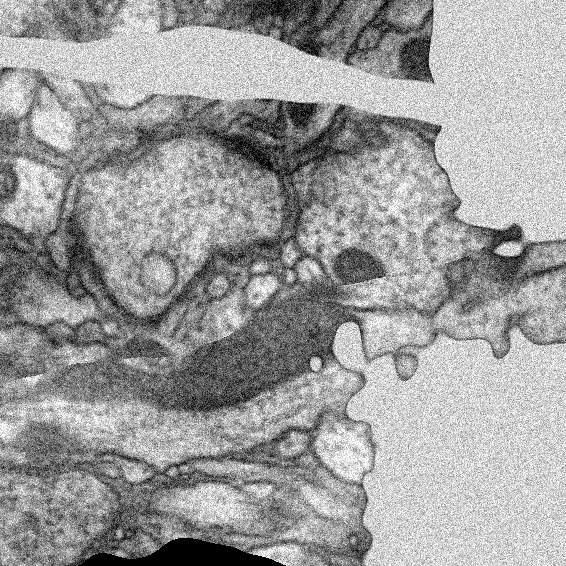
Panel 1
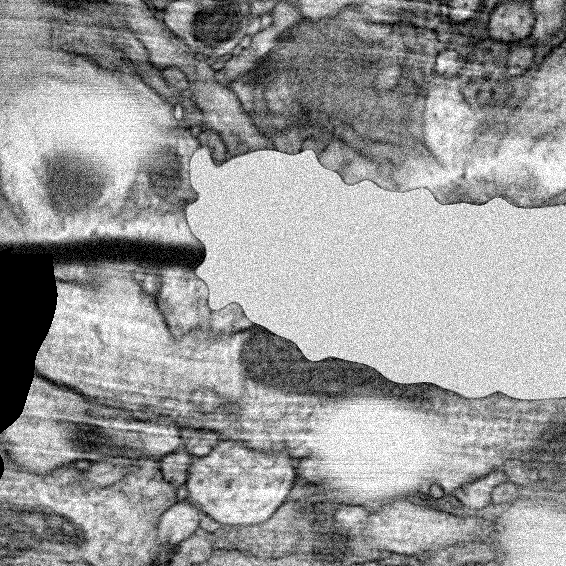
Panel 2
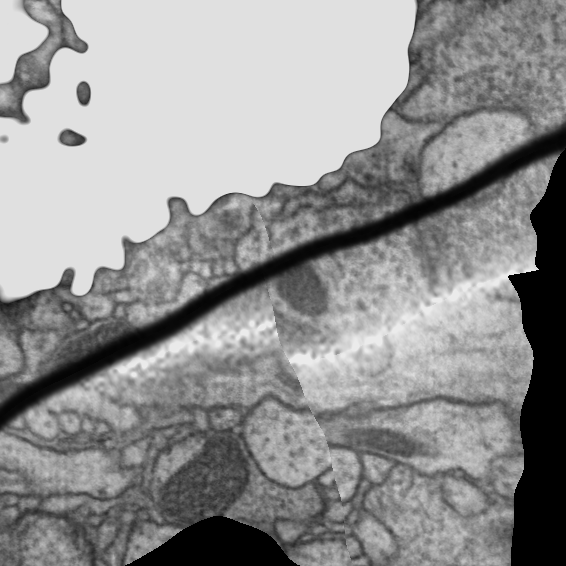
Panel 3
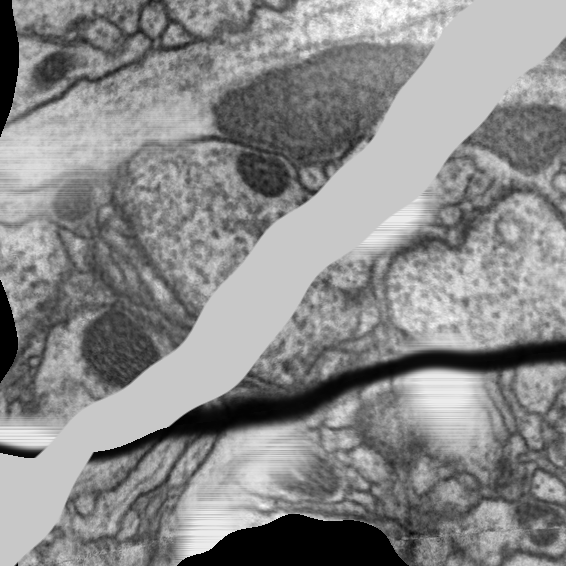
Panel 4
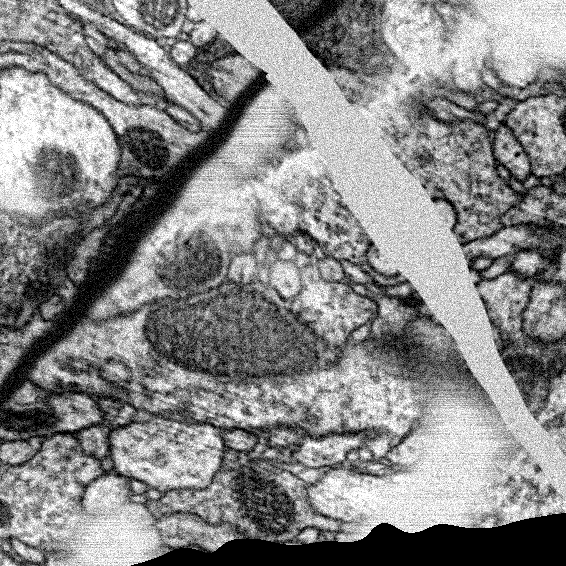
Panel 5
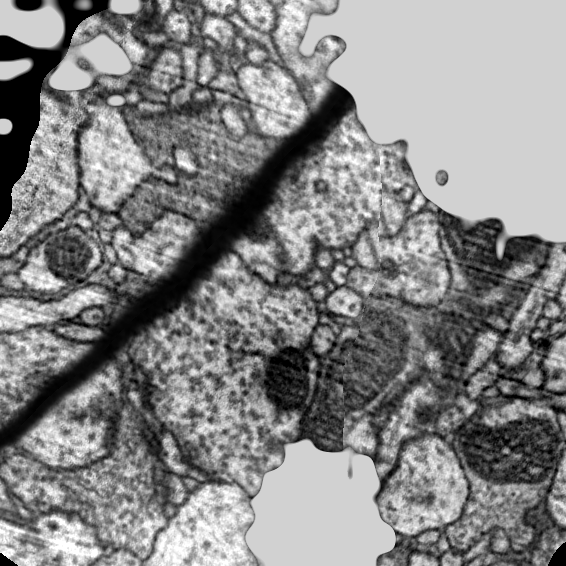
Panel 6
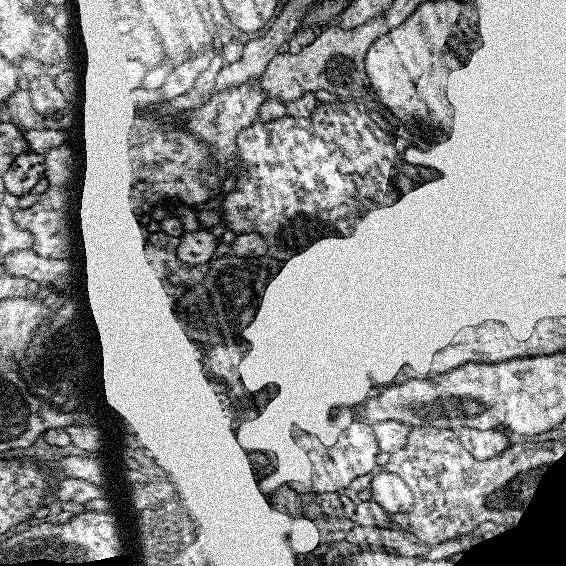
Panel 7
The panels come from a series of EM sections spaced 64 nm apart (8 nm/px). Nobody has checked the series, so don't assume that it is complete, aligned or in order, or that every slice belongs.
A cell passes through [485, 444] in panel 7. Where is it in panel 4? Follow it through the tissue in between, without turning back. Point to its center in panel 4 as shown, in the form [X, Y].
[110, 37]

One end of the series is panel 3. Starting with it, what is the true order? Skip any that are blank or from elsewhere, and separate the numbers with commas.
3, 6, 7, 5, 2, 1, 4

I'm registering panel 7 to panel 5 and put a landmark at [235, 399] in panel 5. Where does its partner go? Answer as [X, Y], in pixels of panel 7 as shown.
[237, 401]

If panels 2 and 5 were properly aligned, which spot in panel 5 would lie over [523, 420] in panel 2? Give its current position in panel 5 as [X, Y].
[445, 376]

